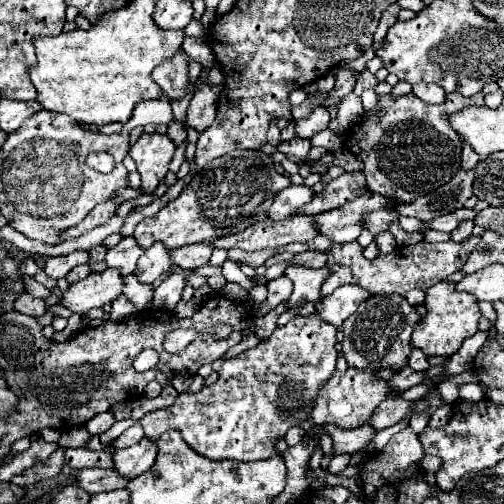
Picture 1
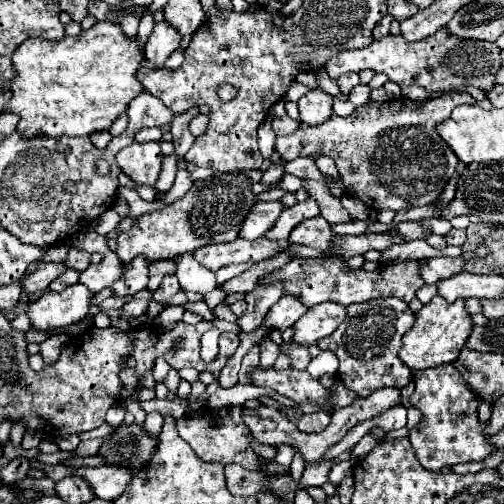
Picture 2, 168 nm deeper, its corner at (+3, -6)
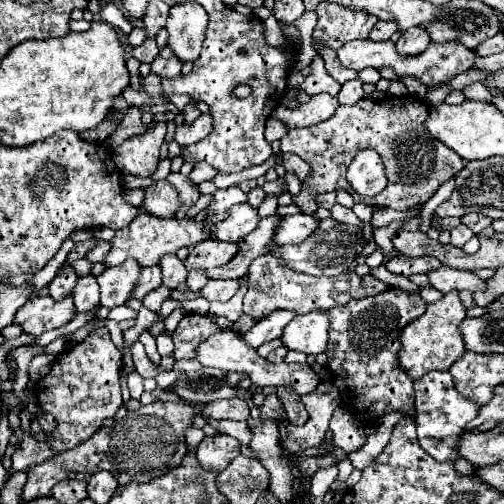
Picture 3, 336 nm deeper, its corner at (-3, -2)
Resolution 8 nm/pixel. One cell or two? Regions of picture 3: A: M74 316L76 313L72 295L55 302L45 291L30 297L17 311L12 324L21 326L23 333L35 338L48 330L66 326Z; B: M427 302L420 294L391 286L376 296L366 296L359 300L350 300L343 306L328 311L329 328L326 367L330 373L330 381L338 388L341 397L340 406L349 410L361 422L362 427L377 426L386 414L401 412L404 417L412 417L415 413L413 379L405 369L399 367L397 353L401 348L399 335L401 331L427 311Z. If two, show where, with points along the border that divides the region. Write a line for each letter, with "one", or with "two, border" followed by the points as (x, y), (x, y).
A: one
B: one

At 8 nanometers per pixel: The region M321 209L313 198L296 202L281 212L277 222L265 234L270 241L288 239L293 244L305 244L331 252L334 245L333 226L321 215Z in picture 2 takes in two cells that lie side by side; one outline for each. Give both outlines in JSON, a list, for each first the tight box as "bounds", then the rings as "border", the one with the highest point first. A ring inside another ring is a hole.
[{"bounds":[265,198,321,241],"border":[[[307,198],[303,202],[296,202],[294,206],[286,207],[284,212],[281,212],[277,222],[274,223],[270,230],[265,234],[270,241],[280,241],[288,239],[293,228],[298,224],[308,220],[309,218],[319,217],[321,209],[313,198]]]},{"bounds":[288,215,335,252],"border":[[[320,215],[298,224],[291,231],[288,240],[291,242],[291,245],[305,244],[310,246],[310,248],[331,252],[331,247],[334,245],[333,237],[335,235],[332,224]]]}]

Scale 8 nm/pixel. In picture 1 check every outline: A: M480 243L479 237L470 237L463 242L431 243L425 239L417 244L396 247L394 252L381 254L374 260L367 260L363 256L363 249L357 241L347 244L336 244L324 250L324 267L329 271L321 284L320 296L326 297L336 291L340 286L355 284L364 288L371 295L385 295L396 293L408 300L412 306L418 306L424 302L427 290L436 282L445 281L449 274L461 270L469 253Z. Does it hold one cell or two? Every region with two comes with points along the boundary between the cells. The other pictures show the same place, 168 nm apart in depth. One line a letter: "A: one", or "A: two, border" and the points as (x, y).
A: one

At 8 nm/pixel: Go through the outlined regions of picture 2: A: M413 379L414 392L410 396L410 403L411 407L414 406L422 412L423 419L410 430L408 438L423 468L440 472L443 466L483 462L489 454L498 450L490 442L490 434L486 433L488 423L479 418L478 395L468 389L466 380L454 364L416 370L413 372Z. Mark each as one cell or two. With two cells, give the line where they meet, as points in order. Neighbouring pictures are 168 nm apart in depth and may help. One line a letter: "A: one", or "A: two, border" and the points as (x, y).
A: one

